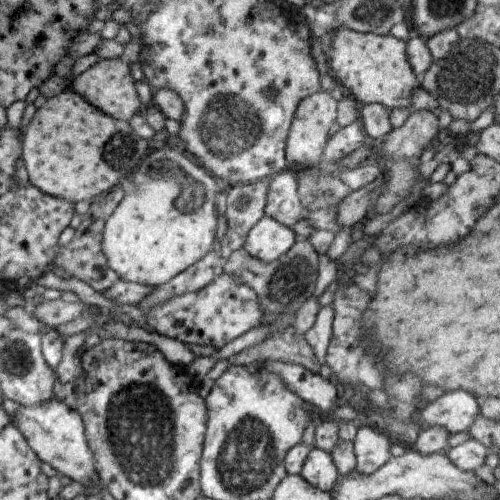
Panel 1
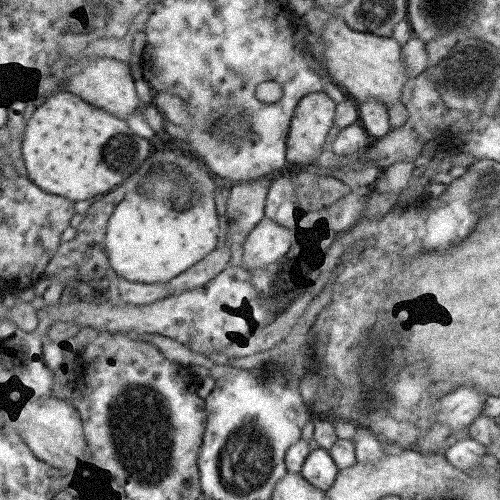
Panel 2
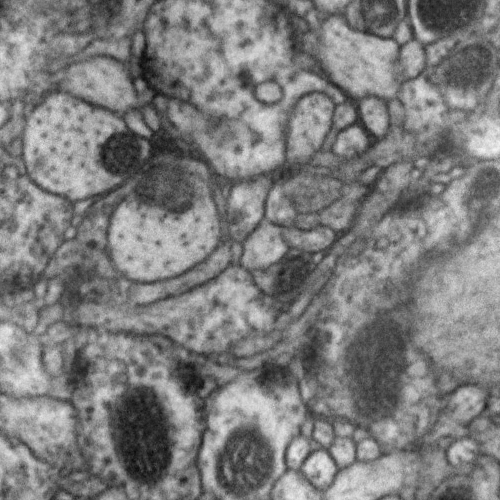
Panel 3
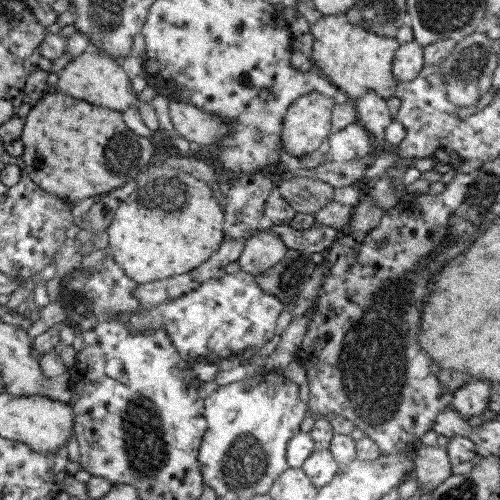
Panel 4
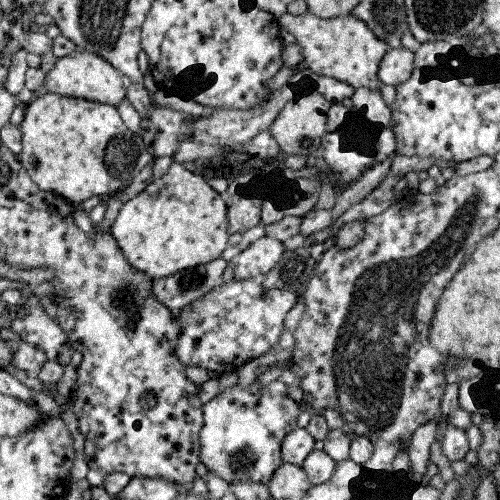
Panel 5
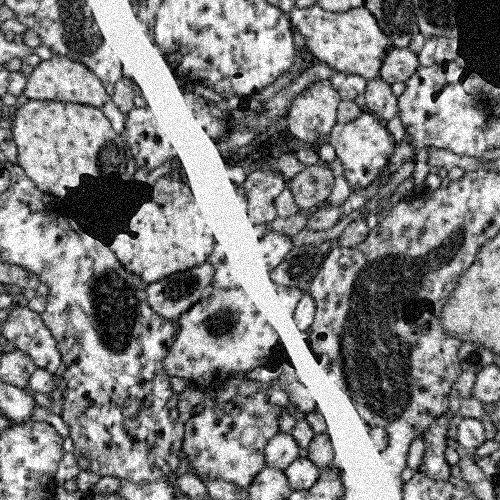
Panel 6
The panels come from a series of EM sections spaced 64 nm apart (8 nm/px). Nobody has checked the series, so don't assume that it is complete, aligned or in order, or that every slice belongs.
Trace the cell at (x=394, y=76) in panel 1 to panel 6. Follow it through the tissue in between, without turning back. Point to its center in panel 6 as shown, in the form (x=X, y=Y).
(x=349, y=42)

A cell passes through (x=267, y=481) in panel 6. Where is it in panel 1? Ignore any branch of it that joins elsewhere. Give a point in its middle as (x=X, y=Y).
(x=294, y=499)

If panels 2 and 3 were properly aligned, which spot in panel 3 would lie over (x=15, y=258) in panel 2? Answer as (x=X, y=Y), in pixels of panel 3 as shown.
(x=15, y=258)

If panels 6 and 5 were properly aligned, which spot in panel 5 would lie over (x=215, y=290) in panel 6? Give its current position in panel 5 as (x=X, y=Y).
(x=228, y=284)

